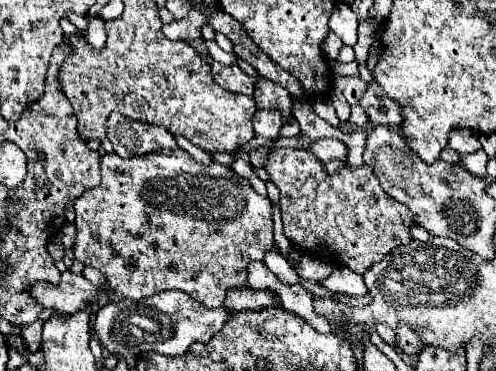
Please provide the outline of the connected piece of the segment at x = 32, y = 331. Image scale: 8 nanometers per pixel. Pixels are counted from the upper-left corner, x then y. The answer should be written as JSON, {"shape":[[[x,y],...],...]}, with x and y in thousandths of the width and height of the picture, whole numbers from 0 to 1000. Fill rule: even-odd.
{"shape":[[[89,833],[85,849],[77,849],[77,860],[69,865],[69,876],[44,887],[44,908],[52,914],[52,946],[73,946],[73,941],[77,941],[81,903],[85,903],[85,876],[89,876],[89,865],[93,865],[101,849],[109,849],[109,838]]]}

